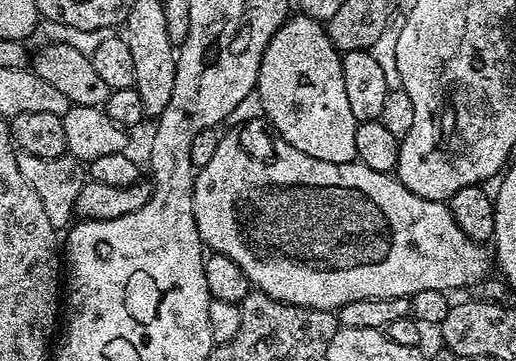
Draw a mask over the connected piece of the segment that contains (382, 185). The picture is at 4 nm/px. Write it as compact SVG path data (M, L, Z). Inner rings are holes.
M259 120L246 122L244 126L230 127L226 132L228 134L224 133L222 137L220 137L219 143L217 144L217 152L213 152L213 157L209 159L209 164L198 167L197 173L194 175L192 202L193 212L195 213L195 223L199 229L199 235L203 237L204 247L206 247L208 251L229 256L229 260L233 260L233 264L237 264L237 268L241 268L241 272L245 272L245 276L250 280L252 287L259 289L261 292L265 292L271 298L276 298L282 302L288 302L294 306L308 306L309 308L335 312L338 311L340 306L353 304L353 300L369 300L370 298L410 298L411 295L417 292L425 292L426 290L442 290L444 292L459 290L462 286L471 286L474 282L481 281L482 278L486 276L487 269L493 266L492 259L489 257L488 247L474 242L472 238L465 236L465 232L461 232L461 228L457 228L457 220L453 220L451 207L447 202L425 200L421 196L409 192L409 188L405 188L405 184L401 184L394 173L386 174L385 172L373 172L373 168L369 168L365 163L358 160L353 162L330 162L329 160L317 160L313 156L305 156L305 152L297 152L297 148L293 148L293 144L289 144L284 138L279 137L278 134L272 132Z

